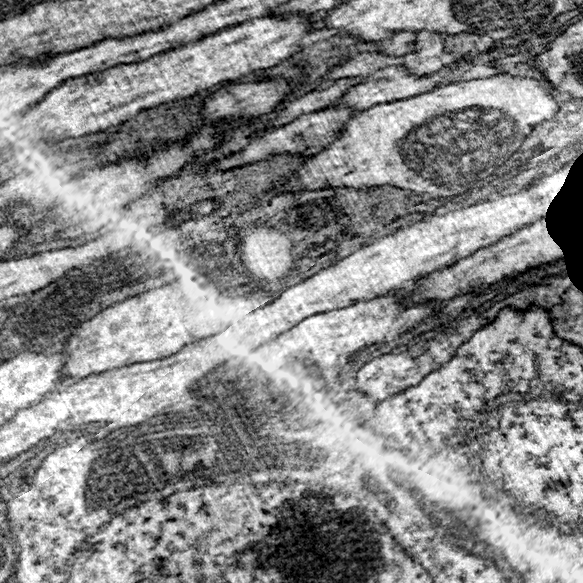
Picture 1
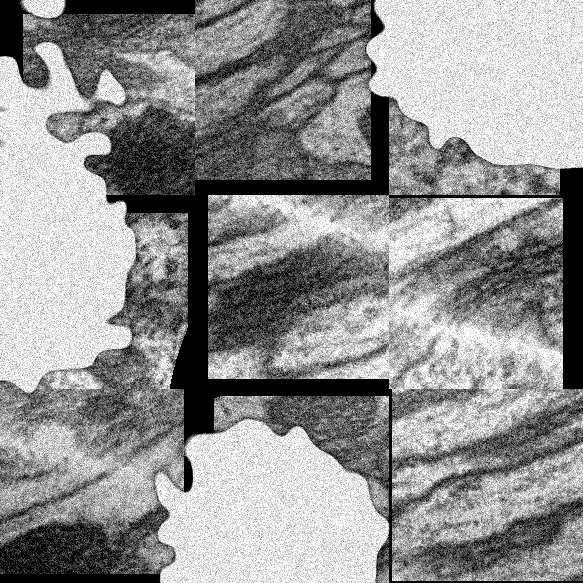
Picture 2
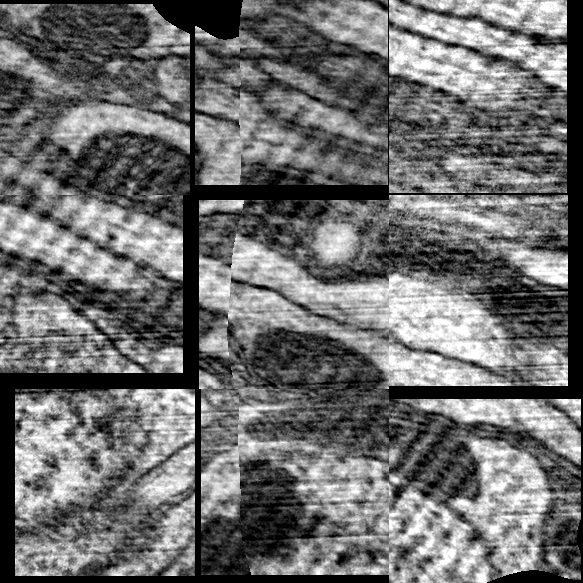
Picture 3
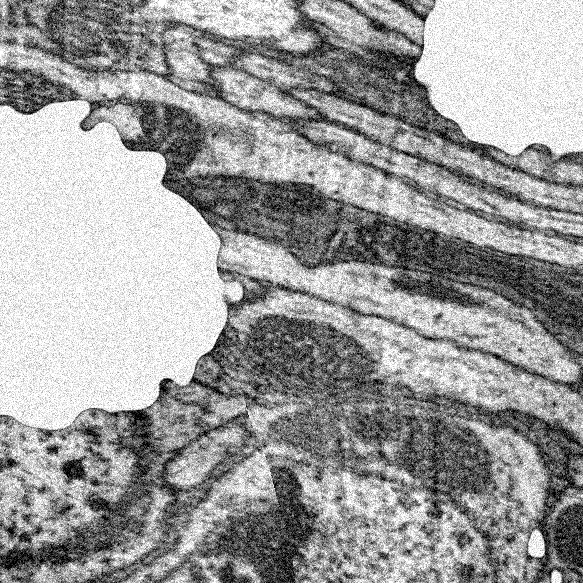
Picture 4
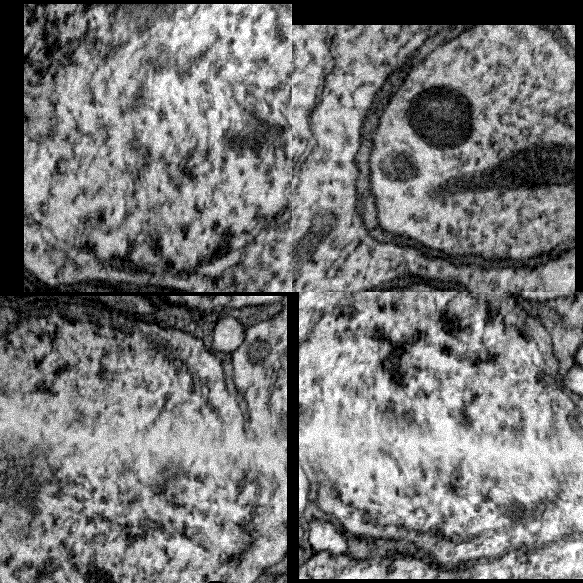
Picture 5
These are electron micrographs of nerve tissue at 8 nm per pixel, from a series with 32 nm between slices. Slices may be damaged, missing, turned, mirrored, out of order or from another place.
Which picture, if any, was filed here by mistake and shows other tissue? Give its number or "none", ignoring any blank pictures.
5

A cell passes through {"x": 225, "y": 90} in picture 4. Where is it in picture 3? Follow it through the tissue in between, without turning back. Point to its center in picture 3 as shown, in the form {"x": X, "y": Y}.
{"x": 216, "y": 98}

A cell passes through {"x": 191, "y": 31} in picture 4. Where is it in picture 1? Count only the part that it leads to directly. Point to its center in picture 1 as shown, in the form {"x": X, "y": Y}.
{"x": 426, "y": 58}

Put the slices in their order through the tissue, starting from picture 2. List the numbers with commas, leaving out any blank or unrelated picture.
2, 1, 3, 4

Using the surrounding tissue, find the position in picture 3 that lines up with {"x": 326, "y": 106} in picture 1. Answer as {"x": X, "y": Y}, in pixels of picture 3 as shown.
{"x": 272, "y": 80}

